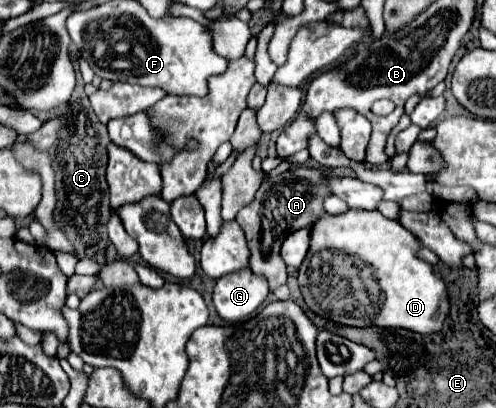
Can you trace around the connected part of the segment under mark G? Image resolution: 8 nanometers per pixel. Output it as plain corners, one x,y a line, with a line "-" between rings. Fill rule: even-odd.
243,269
237,273
229,273
217,281
215,291
213,291
213,303
215,303
215,309
223,321
243,323
259,311
259,307
265,303
267,295
269,295
269,287
267,287
265,277
255,275
251,269

